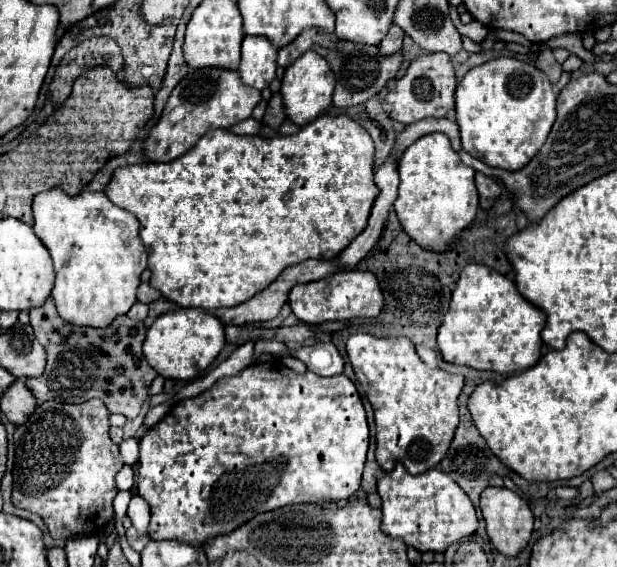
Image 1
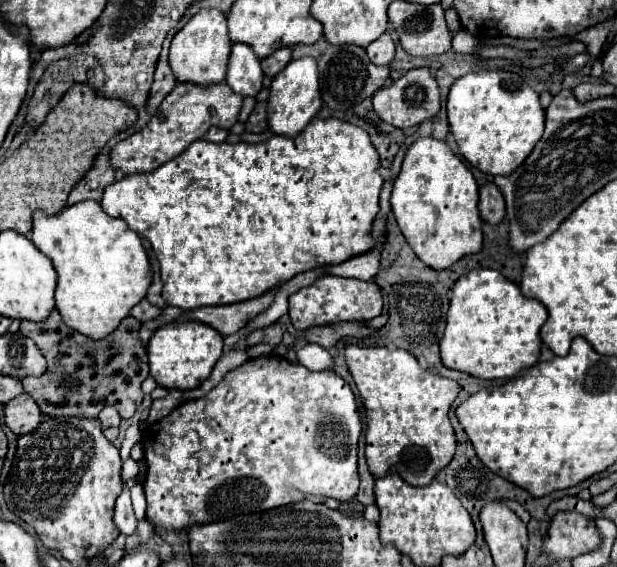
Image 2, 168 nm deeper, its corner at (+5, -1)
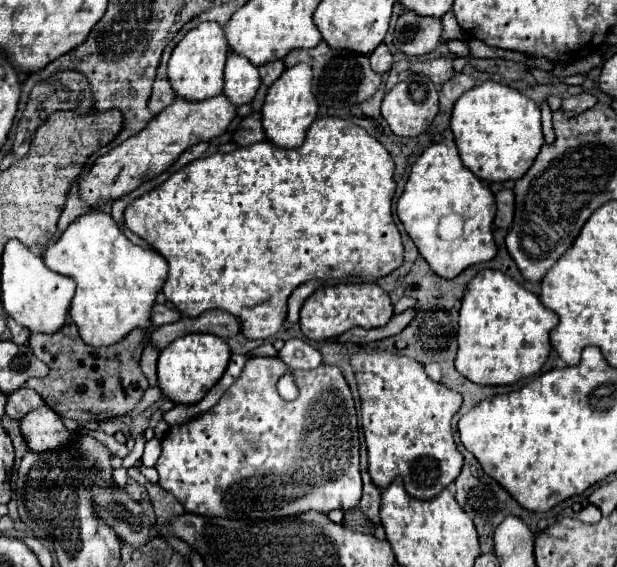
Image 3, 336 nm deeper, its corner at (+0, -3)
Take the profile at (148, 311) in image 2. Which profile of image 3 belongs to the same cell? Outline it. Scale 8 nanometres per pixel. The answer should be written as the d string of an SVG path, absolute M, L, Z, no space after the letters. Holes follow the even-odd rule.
M155 304L155 308L153 308L153 324L155 326L173 323L180 318L181 314L177 310L165 310L163 304Z

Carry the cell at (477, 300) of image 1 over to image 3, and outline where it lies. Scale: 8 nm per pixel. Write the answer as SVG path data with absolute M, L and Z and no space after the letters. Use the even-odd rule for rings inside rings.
M481 270L467 286L465 296L461 300L461 312L459 312L459 350L455 358L455 368L459 374L463 374L467 380L477 382L481 386L503 386L503 384L515 384L527 376L537 374L543 364L547 362L547 356L551 352L549 332L559 324L559 316L551 310L547 310L541 300L525 290L521 284L517 284L513 278L499 270Z

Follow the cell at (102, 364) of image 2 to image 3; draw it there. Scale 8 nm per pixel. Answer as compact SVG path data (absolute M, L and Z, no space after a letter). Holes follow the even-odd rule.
M73 322L65 324L55 334L33 332L29 338L29 348L49 366L49 374L45 378L29 378L27 386L41 394L57 414L63 418L73 418L79 424L87 420L101 422L107 418L125 416L139 404L143 392L149 388L147 378L131 358L141 340L141 330L133 330L127 338L113 346L93 348L79 338Z

